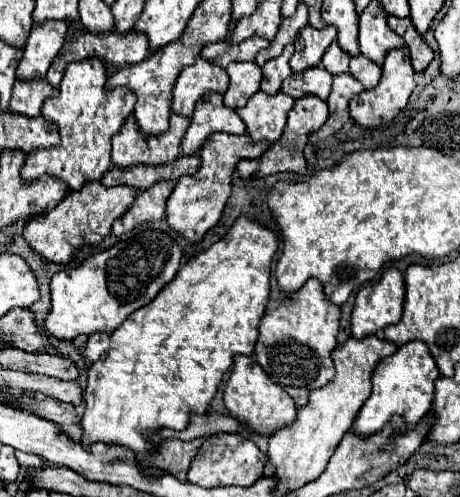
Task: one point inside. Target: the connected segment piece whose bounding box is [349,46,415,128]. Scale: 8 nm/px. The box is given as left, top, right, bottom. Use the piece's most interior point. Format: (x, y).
(371, 108)

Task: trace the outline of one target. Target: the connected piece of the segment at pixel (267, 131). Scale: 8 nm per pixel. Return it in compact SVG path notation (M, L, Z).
M257 92L243 108L237 110L237 114L243 118L247 132L253 140L275 142L283 134L287 114L293 104L295 100L283 92L277 92L275 96Z

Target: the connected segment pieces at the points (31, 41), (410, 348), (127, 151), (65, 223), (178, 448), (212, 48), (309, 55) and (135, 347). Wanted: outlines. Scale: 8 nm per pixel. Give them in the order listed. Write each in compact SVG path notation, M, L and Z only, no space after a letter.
M49 20L43 24L33 24L27 44L23 48L23 58L17 68L17 78L31 80L45 76L53 58L59 54L65 42L67 30L67 20Z
M421 340L407 342L395 354L383 358L375 366L375 372L371 378L373 392L363 404L363 408L359 410L357 420L353 424L353 432L359 436L373 436L391 420L393 414L405 416L407 426L417 424L431 410L431 400L435 394L433 382L437 378L439 378L439 368L431 358L429 348Z
M171 112L171 126L159 136L143 136L135 124L135 116L127 118L127 124L115 134L111 160L113 166L133 166L133 164L167 164L175 162L179 156L179 146L183 134L189 126L189 118Z
M95 180L95 184L83 184L79 192L67 192L67 196L53 210L31 218L23 230L23 236L29 246L43 256L43 260L67 264L79 246L99 244L105 236L109 236L113 222L125 214L135 196L135 188L127 186L105 188L101 180Z
M169 438L159 442L159 456L139 456L141 464L149 464L149 468L159 468L161 472L173 474L177 480L187 480L187 470L195 454L199 452L203 438L183 442L177 438Z
M251 36L251 40L243 40L243 44L231 44L229 40L221 40L215 44L205 44L201 56L205 60L211 60L213 64L227 68L227 64L231 64L231 62L255 60L255 54L267 46L269 46L269 42L259 36Z
M309 24L299 32L295 38L295 54L291 56L291 68L293 72L303 72L305 68L313 68L321 64L321 56L329 48L329 44L337 38L335 28L323 26L321 30L311 28Z
M239 218L239 222L235 222L229 232L217 240L209 250L203 250L201 254L197 254L195 258L191 258L179 272L177 276L165 284L161 288L161 292L155 296L155 300L151 300L147 306L135 310L113 334L111 334L111 348L95 362L91 364L89 372L87 372L87 388L85 388L85 414L81 418L81 426L83 426L83 438L81 444L85 448L89 448L91 442L105 442L105 444L123 444L127 448L131 448L133 452L153 452L155 444L149 442L149 436L161 428L171 428L171 430L183 430L189 424L189 416L191 412L195 414L205 414L207 406L211 402L211 398L217 392L217 386L223 378L223 374L231 368L233 364L233 356L235 354L253 354L255 342L257 342L257 334L259 334L259 322L261 316L265 312L267 300L269 300L269 274L271 274L271 262L273 256L279 248L279 238L273 230L265 228L263 224L259 224L257 220L249 220L249 218Z

